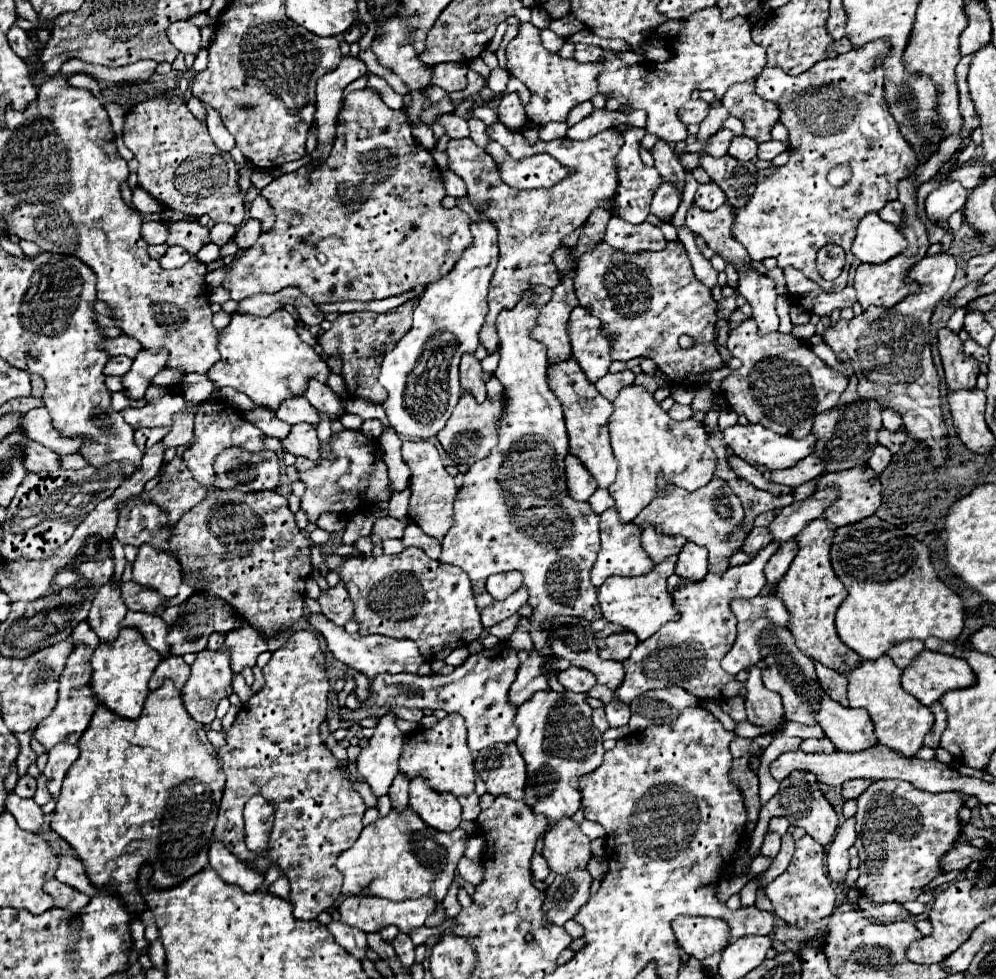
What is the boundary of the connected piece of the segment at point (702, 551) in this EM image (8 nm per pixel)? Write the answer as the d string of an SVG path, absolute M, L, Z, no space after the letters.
M686 542L684 548L678 554L676 562L676 574L686 578L686 580L702 580L706 576L706 566L708 566L708 552L706 548L700 548L698 544Z

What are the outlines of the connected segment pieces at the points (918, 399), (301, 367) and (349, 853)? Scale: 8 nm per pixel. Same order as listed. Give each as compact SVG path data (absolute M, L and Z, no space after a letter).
M940 252L934 256L924 256L912 268L912 272L908 272L908 278L916 280L922 286L918 294L906 296L900 304L890 310L866 310L860 316L854 316L852 320L840 320L836 324L830 324L822 336L822 340L836 354L846 352L852 360L854 372L858 376L860 396L876 400L882 408L892 408L900 412L902 428L910 432L916 440L922 440L928 448L932 448L934 466L942 466L946 460L946 444L942 440L948 436L948 430L940 410L938 374L928 348L930 316L936 304L946 296L954 274L956 258L952 254Z
M276 310L266 318L234 312L230 324L218 332L220 362L210 368L208 378L218 388L236 388L238 392L250 396L254 404L270 406L272 410L276 410L284 398L304 394L308 378L326 382L330 368L312 346L300 340L296 328L296 318L286 310Z
M410 806L404 812L392 808L386 818L378 818L374 824L368 824L354 846L338 856L336 866L344 874L342 892L362 894L378 876L386 874L384 898L388 900L406 900L410 894L410 878L414 878L416 898L432 894L442 900L454 878L456 864L462 858L466 838L468 832L462 828L448 834L428 828Z

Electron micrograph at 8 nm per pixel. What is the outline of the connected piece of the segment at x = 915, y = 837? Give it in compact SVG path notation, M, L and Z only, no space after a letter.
M876 780L866 788L864 794L858 796L858 812L856 812L856 850L860 858L860 876L856 880L856 888L860 894L876 904L884 902L910 902L916 900L922 890L942 874L940 860L942 856L956 844L960 838L960 818L958 810L964 800L958 792L924 792L914 788L902 780Z

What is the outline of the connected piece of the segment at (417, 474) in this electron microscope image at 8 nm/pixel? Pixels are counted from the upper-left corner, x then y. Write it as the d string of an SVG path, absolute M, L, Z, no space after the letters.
M408 440L402 446L402 456L406 456L404 460L408 462L408 468L412 472L410 476L410 504L408 504L408 512L410 512L410 520L414 524L418 524L428 536L442 540L448 526L452 524L452 502L456 498L456 484L454 478L446 472L442 456L438 452L438 448L432 442L412 442Z

